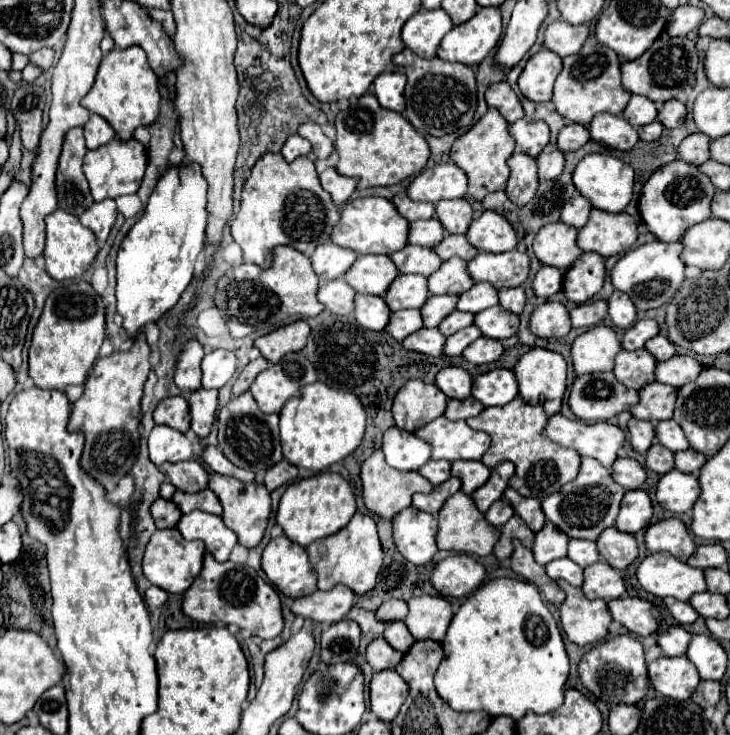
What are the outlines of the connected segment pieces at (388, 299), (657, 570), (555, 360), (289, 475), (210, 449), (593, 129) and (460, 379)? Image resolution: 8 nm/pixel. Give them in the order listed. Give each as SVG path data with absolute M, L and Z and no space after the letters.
M412 274L398 276L384 294L384 302L392 312L404 308L420 308L426 302L426 298L428 298L426 278Z
M668 552L648 554L640 562L640 566L636 570L636 578L646 592L650 592L658 598L674 596L674 592L696 594L696 592L706 590L704 572L676 560Z
M536 346L516 362L514 374L524 402L536 404L544 398L542 406L548 416L560 412L566 392L566 360L562 354Z
M282 460L280 464L272 466L272 468L266 472L264 484L266 484L268 492L272 492L272 490L276 490L278 486L288 484L288 482L292 482L292 480L296 480L296 478L298 478L298 468L292 466L292 464L288 464L286 460Z
M206 446L206 448L202 450L202 460L204 460L214 472L218 472L218 474L234 476L234 478L238 478L238 480L242 480L242 482L246 482L246 484L254 480L254 472L248 472L248 470L242 470L242 468L238 468L238 466L232 466L232 462L224 458L224 454L220 452L218 446Z
M596 114L588 126L590 138L612 150L630 150L638 142L638 132L622 116L616 114Z
M448 366L436 374L436 386L448 398L468 398L470 388L472 388L472 378L464 368Z

